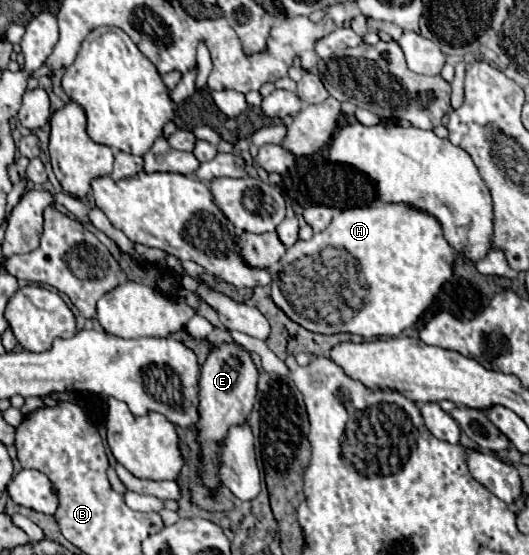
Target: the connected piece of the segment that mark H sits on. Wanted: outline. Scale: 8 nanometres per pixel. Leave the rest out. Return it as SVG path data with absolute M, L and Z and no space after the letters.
M371 201L365 207L341 210L325 231L313 235L311 241L297 241L291 249L287 249L287 253L281 257L283 269L271 283L271 297L289 319L311 333L353 333L365 339L397 337L403 333L403 329L415 325L433 297L439 293L441 285L451 279L453 261L455 255L435 217L407 205L385 205L381 201Z

